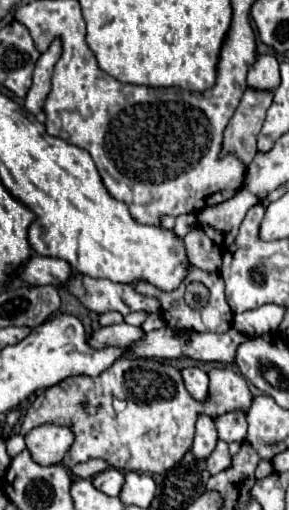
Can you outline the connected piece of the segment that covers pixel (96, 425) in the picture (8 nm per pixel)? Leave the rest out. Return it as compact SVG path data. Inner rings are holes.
M122 356L108 370L94 378L80 374L48 388L28 408L20 432L28 434L34 426L44 422L66 424L76 436L76 442L62 460L66 468L88 462L90 458L102 458L118 470L158 474L180 462L186 450L192 446L194 424L200 412L216 418L232 410L248 410L250 404L250 388L246 380L232 368L212 370L210 398L206 404L202 404L184 388L180 370L152 358ZM114 398L126 402L122 412L112 408Z

